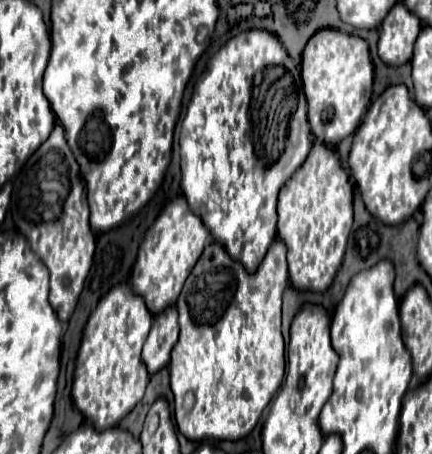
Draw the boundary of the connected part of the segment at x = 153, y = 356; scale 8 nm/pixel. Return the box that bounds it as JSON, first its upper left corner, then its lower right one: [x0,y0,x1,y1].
[143,307,179,375]

